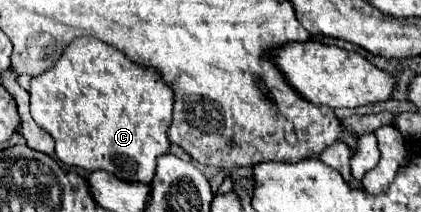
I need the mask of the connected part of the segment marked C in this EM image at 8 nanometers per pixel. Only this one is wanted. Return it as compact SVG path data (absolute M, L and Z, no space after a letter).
M78 37L74 39L62 53L62 57L44 73L40 73L38 77L34 77L30 81L30 111L32 111L32 117L34 121L52 135L54 143L56 143L56 157L64 163L64 165L70 165L70 167L82 167L82 169L102 169L102 171L108 171L116 177L122 177L126 181L142 181L142 183L150 183L152 177L154 177L154 171L156 171L156 159L164 153L168 153L168 147L170 147L170 141L168 141L168 127L172 123L172 107L174 105L174 89L172 85L168 85L162 75L158 73L158 69L154 67L146 67L146 65L138 65L130 59L126 59L126 55L110 45L106 45L104 41L98 41L98 39L92 39L92 37Z

